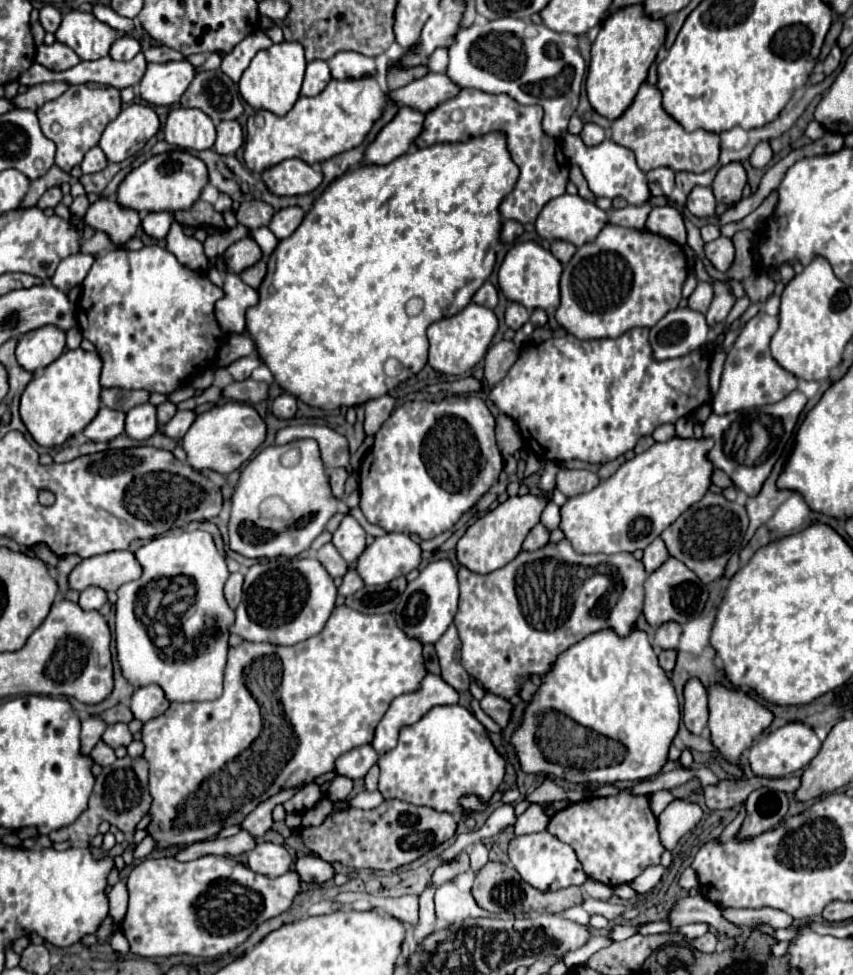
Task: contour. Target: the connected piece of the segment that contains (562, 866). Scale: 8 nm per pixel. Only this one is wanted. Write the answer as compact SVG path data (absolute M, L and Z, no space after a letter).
M540 831L540 833L532 833L532 835L522 835L522 837L514 837L508 849L508 857L512 867L520 873L520 877L540 889L540 891L556 891L556 889L564 889L570 885L584 885L584 881L588 879L586 873L582 871L580 861L576 859L576 853L570 845L562 843L560 839L556 839L554 835L550 835L548 831Z

